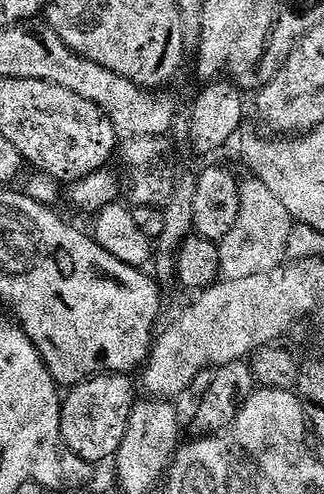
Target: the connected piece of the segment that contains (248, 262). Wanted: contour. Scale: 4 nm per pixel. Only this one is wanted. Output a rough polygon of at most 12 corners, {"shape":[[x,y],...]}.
{"shape":[[259,178],[242,182],[235,225],[218,244],[220,276],[286,262],[295,226]]}

